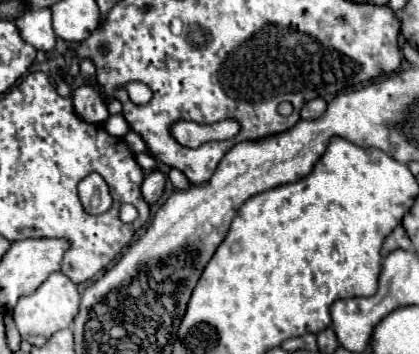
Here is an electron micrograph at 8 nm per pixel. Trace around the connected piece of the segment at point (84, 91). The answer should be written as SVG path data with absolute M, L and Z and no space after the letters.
M94 80L76 88L72 96L74 96L74 108L76 108L78 116L84 118L86 122L100 124L110 116L104 106L104 100L98 94L98 86L94 86Z

